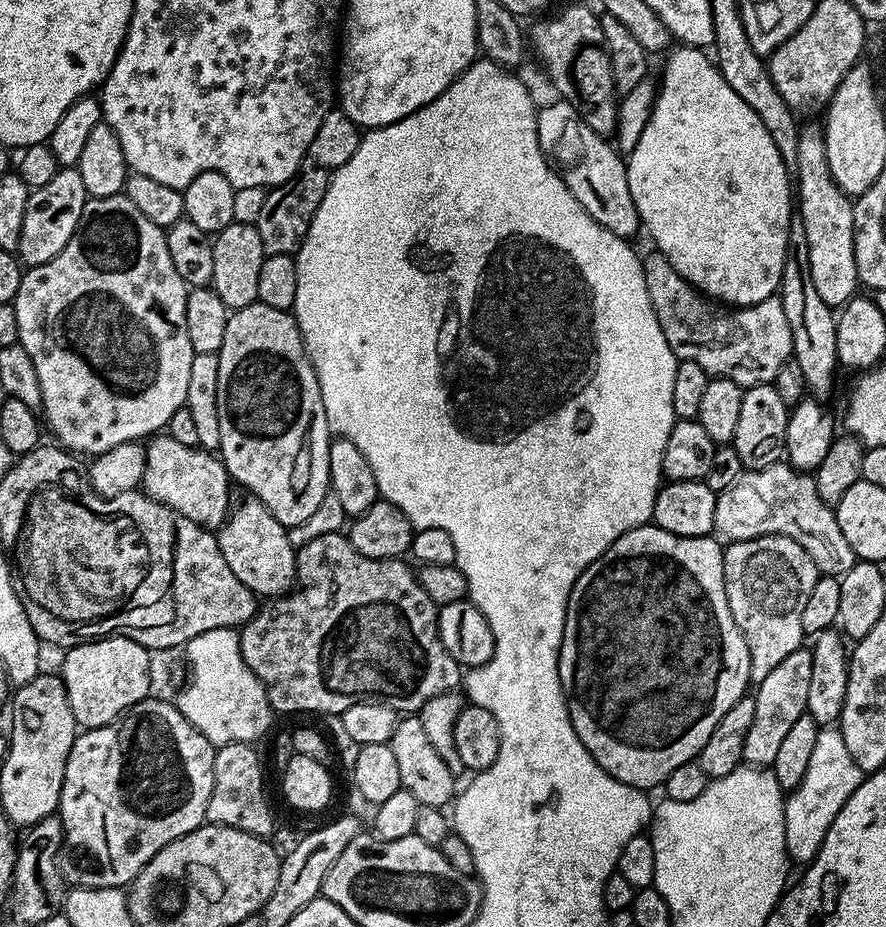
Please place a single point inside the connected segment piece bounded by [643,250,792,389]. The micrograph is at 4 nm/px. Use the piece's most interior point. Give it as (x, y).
(748, 344)

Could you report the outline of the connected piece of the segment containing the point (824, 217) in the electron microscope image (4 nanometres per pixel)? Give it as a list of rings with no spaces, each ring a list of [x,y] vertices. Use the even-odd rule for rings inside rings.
[[[801,127],[798,138],[798,170],[794,173],[794,192],[798,197],[798,219],[806,230],[806,250],[810,258],[810,278],[818,298],[839,310],[857,295],[860,284],[854,262],[853,201],[834,182],[830,162],[826,162],[826,142],[819,127]]]

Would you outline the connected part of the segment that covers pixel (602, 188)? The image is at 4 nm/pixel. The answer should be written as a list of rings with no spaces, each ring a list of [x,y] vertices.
[[[557,99],[556,104],[548,104],[536,113],[538,126],[538,142],[545,157],[550,161],[562,182],[578,198],[582,210],[594,218],[610,234],[632,238],[642,225],[638,206],[634,206],[634,198],[630,195],[628,166],[625,157],[605,137],[598,135],[570,106],[567,100]]]

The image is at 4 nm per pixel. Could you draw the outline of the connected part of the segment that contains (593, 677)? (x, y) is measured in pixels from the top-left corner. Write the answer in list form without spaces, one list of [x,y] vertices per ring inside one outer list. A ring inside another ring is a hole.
[[[654,522],[643,524],[622,534],[622,538],[614,541],[593,564],[586,566],[570,590],[560,643],[560,685],[568,699],[570,722],[594,762],[626,786],[641,790],[659,789],[676,767],[699,757],[702,746],[706,746],[706,738],[710,738],[710,734],[714,734],[714,726],[722,722],[722,714],[726,714],[726,710],[730,710],[730,706],[749,691],[750,650],[746,646],[746,638],[742,638],[742,630],[738,630],[738,622],[734,622],[734,614],[730,614],[724,585],[724,554],[721,545],[716,545],[712,539],[711,535],[670,534],[670,530],[662,530]]]

